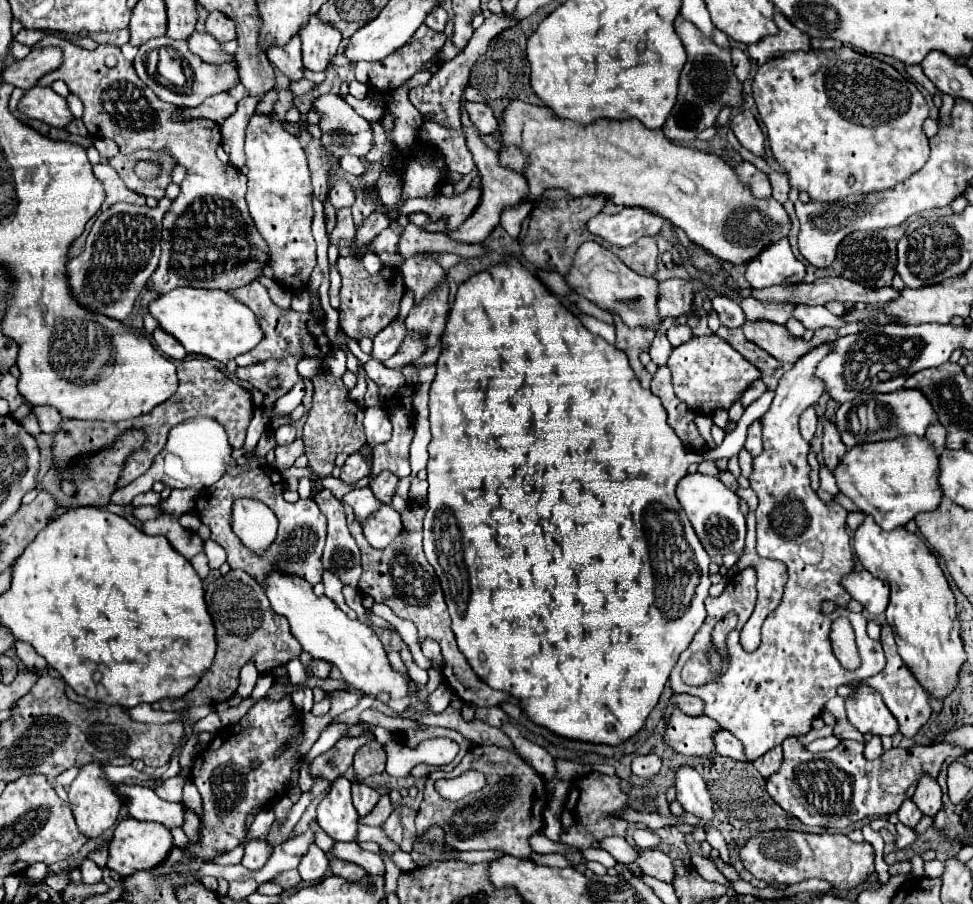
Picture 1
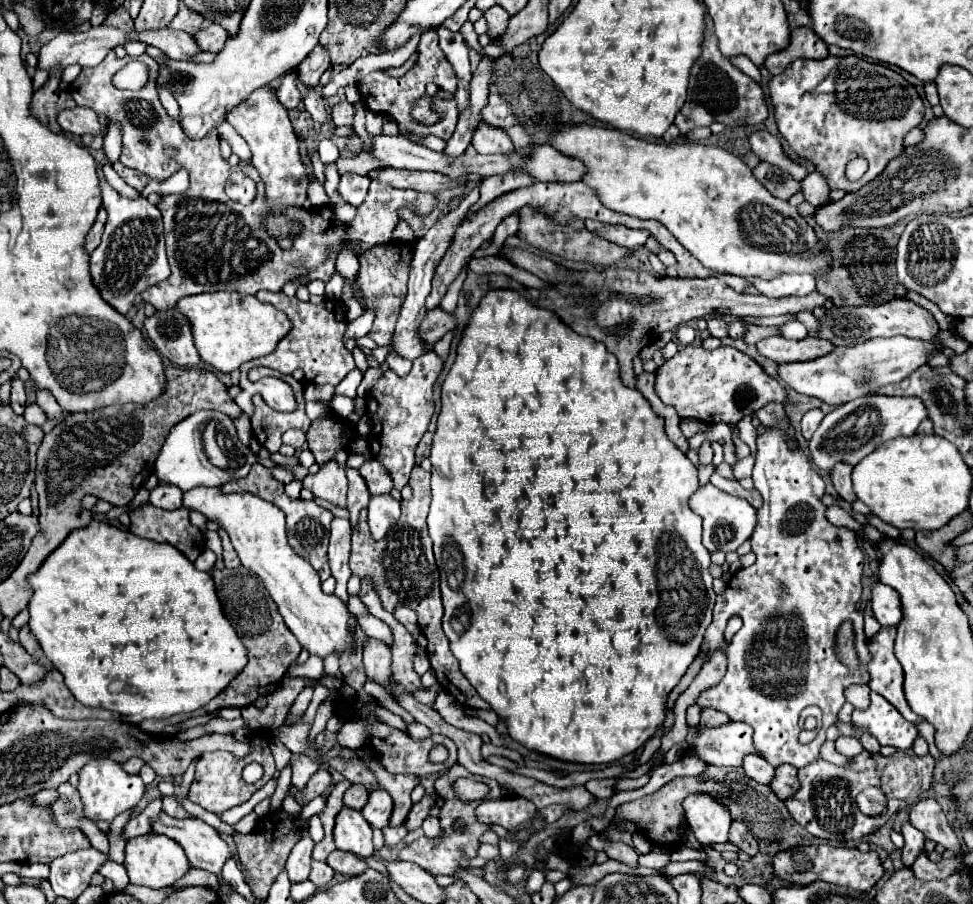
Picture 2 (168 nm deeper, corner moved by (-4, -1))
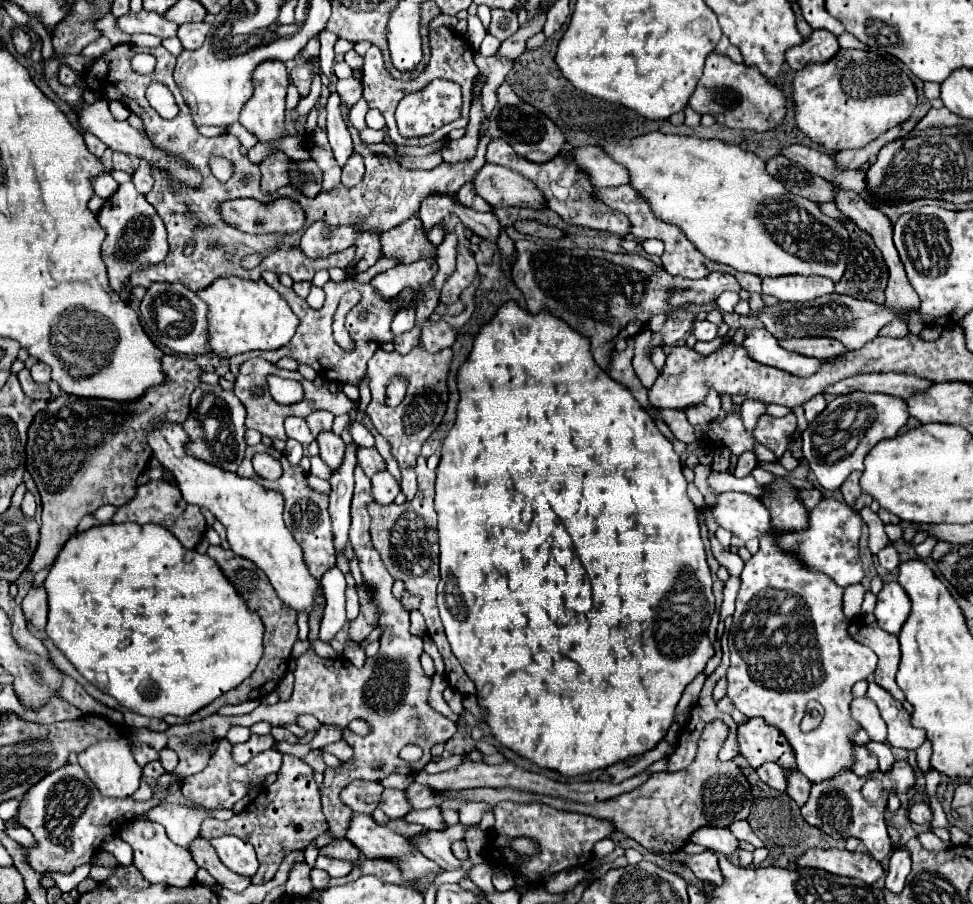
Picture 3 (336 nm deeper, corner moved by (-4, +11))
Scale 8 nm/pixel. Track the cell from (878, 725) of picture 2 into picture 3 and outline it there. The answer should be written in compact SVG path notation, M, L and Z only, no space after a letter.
M871 682L867 690L867 698L871 698L877 704L881 718L887 724L887 732L889 732L887 740L891 746L903 750L917 750L925 742L925 732L911 726L909 712L903 708L899 700L893 700L893 696L885 692L885 688Z

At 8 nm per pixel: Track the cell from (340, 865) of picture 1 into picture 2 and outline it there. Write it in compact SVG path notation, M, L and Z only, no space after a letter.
M333 850L327 858L327 864L345 876L359 876L367 870L367 864L363 860L359 860L357 856L353 856L351 852L343 852L343 850Z

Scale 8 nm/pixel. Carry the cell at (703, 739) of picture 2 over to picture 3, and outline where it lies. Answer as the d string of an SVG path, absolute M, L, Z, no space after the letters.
M751 718L747 724L741 724L737 730L739 752L749 760L753 768L759 764L775 762L783 770L797 770L797 762L793 760L793 748L777 728L765 724L761 718Z

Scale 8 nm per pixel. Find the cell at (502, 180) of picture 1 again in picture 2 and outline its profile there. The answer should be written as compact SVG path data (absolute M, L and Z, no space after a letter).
M445 26L437 28L439 34L439 46L445 52L447 60L451 62L455 74L457 74L457 92L455 92L455 102L459 114L469 108L469 82L471 82L471 70L469 70L469 56L467 56L467 46L465 40L459 32L453 32Z

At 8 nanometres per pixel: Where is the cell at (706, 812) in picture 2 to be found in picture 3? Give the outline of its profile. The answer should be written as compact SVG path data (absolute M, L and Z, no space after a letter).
M699 828L693 836L691 836L691 842L695 844L701 844L705 846L707 850L713 850L717 854L723 854L723 856L731 856L737 846L739 846L739 840L731 834L729 828Z

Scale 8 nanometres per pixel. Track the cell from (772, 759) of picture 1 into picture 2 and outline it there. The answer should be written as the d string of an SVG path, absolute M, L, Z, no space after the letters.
M781 764L775 768L775 776L769 786L781 800L785 800L797 790L797 784L797 768L793 768L791 764Z

